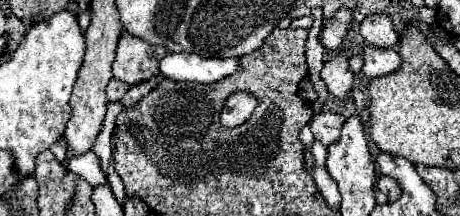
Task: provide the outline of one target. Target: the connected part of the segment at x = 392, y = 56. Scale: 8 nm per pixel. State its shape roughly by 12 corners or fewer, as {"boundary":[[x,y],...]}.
{"boundary":[[365,45],[363,73],[371,79],[401,67],[395,49]]}

